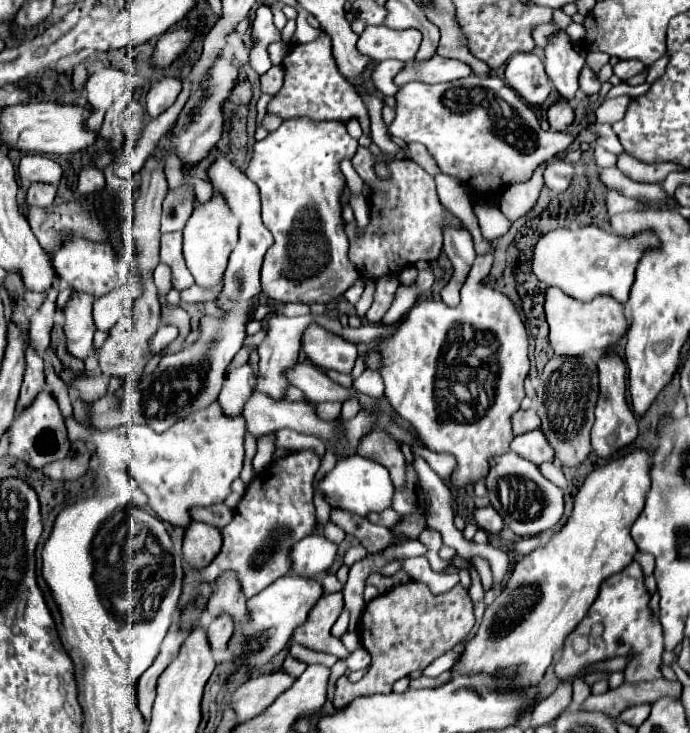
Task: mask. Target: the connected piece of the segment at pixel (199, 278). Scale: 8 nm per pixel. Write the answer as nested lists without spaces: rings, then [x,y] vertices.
[[[213,194],[209,202],[199,204],[193,210],[183,230],[183,256],[187,260],[187,268],[193,274],[197,286],[213,288],[223,284],[223,272],[227,268],[233,248],[237,246],[237,230],[239,230],[239,222],[235,222],[235,218],[227,210],[227,204],[223,202],[223,198],[219,198],[219,194]]]

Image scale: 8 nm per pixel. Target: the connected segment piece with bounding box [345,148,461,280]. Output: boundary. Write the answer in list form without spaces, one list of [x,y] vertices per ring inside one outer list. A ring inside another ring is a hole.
[[[359,148],[353,158],[353,168],[357,174],[371,186],[371,222],[365,228],[363,236],[357,236],[357,224],[347,224],[345,230],[351,240],[349,258],[357,266],[363,278],[379,278],[383,274],[399,274],[405,264],[415,264],[417,260],[431,262],[439,256],[443,248],[443,222],[461,224],[453,214],[449,214],[435,192],[435,180],[419,164],[407,160],[393,160],[389,164],[393,176],[381,180],[373,172],[373,156],[369,148]]]

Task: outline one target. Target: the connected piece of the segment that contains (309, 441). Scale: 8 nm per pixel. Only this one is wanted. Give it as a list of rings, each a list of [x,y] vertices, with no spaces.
[[[277,430],[277,446],[287,446],[287,448],[311,448],[313,452],[317,452],[321,458],[325,456],[325,444],[319,438],[313,436],[305,436],[299,434],[295,430]]]

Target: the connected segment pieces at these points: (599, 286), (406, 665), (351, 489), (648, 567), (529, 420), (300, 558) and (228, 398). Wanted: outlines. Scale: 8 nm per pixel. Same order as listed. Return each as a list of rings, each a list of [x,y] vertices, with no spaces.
[[[583,226],[579,230],[547,232],[535,246],[533,274],[547,286],[557,286],[565,294],[589,302],[595,296],[607,294],[619,302],[629,300],[629,290],[635,278],[635,268],[645,252],[659,248],[659,236],[653,230],[641,230],[627,238],[615,232],[605,232],[599,226]]]
[[[411,580],[383,596],[377,596],[365,606],[359,630],[361,642],[371,654],[371,668],[359,682],[352,683],[346,675],[337,680],[333,699],[335,708],[349,706],[359,696],[391,692],[399,678],[409,676],[415,670],[425,670],[435,658],[457,646],[471,632],[473,624],[473,602],[461,584],[435,596],[423,582]]]
[[[359,454],[339,460],[337,466],[321,480],[319,488],[323,490],[331,506],[341,506],[359,516],[367,516],[369,512],[381,512],[389,508],[393,504],[393,494],[395,494],[395,486],[391,482],[387,468]]]
[[[637,552],[637,554],[635,554],[635,562],[639,562],[639,566],[643,568],[643,574],[645,574],[645,576],[651,576],[651,574],[653,574],[655,560],[651,558],[651,554],[647,554],[647,552]]]
[[[529,408],[529,410],[517,410],[511,416],[511,422],[513,422],[513,434],[523,434],[523,432],[535,430],[539,426],[539,418],[537,418],[537,414],[535,414],[533,408]]]
[[[311,534],[297,542],[291,552],[291,572],[307,576],[323,576],[337,556],[337,544],[327,540],[323,534]]]
[[[246,363],[245,366],[235,368],[227,374],[221,394],[217,398],[217,404],[225,416],[241,416],[243,404],[251,394],[249,380],[251,380],[252,372],[251,366]]]

